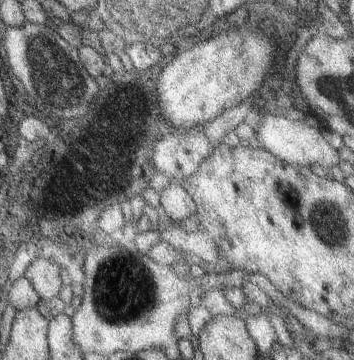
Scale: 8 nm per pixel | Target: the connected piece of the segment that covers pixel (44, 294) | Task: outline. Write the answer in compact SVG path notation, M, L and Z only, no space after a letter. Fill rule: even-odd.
M43 257L33 259L27 265L23 278L29 281L38 298L44 300L57 296L62 285L59 281L59 267Z

